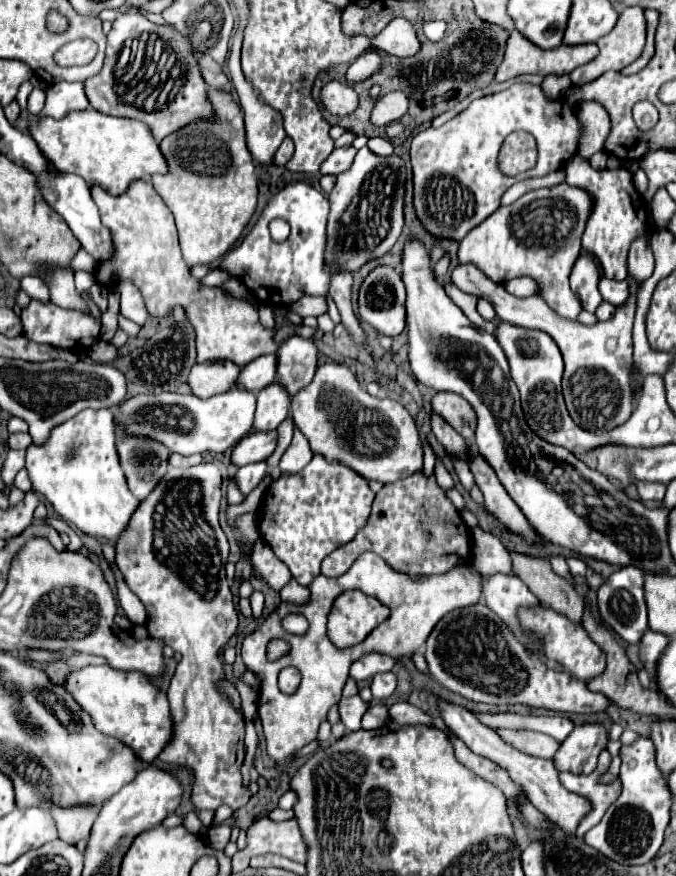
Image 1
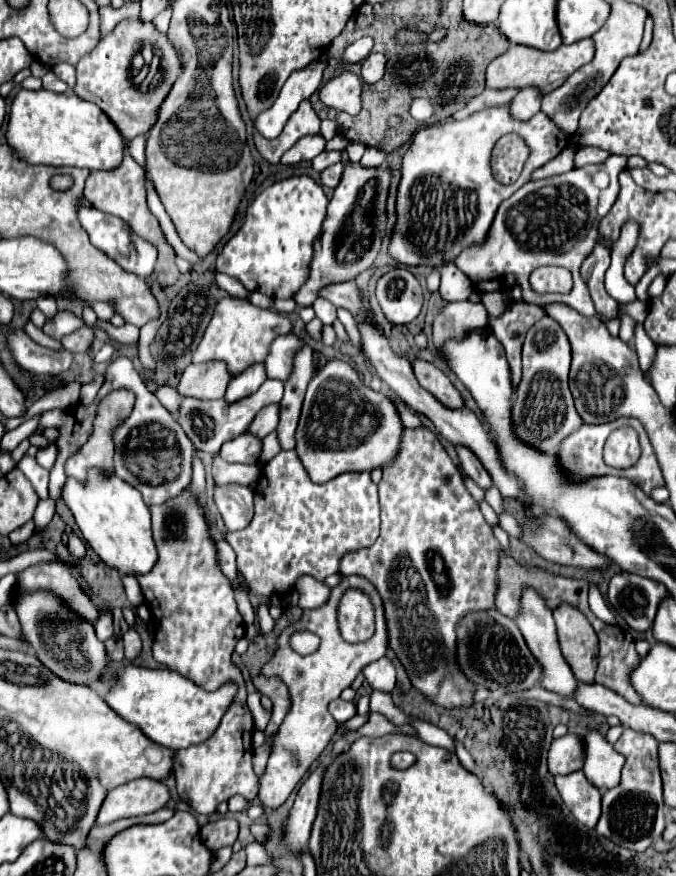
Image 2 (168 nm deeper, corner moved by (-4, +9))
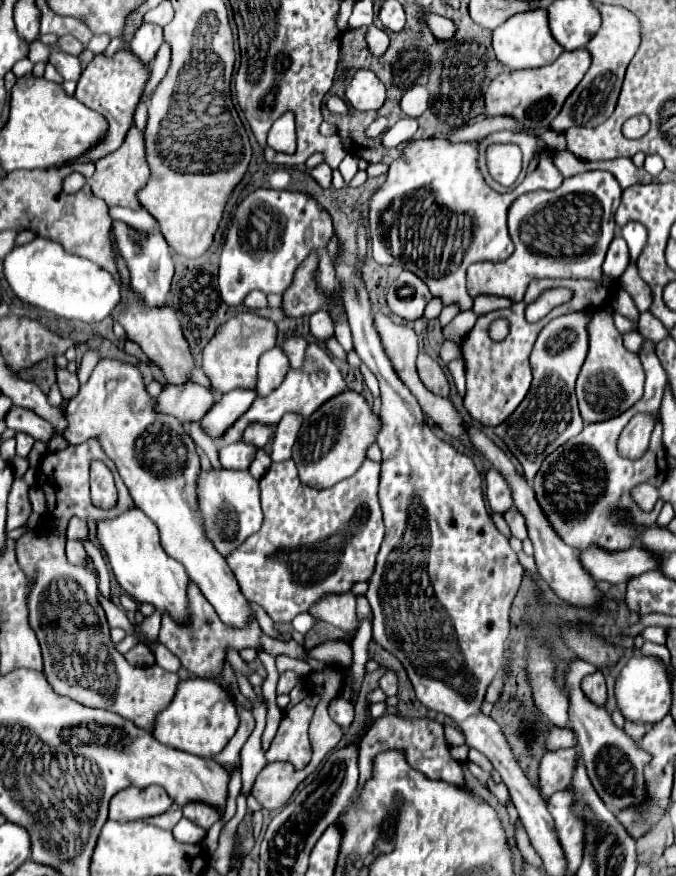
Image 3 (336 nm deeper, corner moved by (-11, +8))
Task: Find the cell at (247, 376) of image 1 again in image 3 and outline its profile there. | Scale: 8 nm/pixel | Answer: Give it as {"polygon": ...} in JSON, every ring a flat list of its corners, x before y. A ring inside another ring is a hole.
{"polygon":[[236,388,224,396,220,396,220,400,212,406,212,410,202,418,202,428,212,436,218,438,220,434,224,434,224,430,236,422,236,418,240,418,240,414,244,414,244,410,248,410,248,406,252,406,252,402,256,400,256,390,252,388]]}

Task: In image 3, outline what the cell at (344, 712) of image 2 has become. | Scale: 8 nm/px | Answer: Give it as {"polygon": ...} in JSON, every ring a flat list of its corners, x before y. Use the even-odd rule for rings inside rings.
{"polygon":[[336,698,332,704,330,704,330,716,332,720,342,726,344,730,352,724,354,720,354,704,350,700,344,700,344,698]]}

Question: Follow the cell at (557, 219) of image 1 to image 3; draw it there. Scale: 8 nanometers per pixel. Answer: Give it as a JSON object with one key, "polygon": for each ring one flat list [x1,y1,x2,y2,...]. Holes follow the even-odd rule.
{"polygon":[[592,170,584,174,570,176,556,190,536,190,516,198,508,210,508,232,514,242,514,252,502,262,476,262,468,268,468,294,472,298,480,294,504,296,514,302,522,302,528,284,534,278,584,278,584,280,602,280,602,262,608,250,608,244,614,238,614,212,620,204,622,188,618,180,604,170]]}

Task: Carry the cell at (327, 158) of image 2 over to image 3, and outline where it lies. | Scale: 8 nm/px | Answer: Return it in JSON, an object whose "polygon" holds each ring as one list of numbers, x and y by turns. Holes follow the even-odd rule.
{"polygon":[[322,162,322,164,316,166,316,168,312,168,310,174,312,174,312,178,314,178,322,188,328,188,328,186,330,186,330,180,332,180,332,168,330,168,326,162]]}

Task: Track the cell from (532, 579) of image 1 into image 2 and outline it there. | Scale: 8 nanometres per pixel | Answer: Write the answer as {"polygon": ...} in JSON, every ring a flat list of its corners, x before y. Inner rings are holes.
{"polygon":[[561,605,553,611,563,657,571,665,577,681,595,683,597,669,597,635,589,621,571,605]]}

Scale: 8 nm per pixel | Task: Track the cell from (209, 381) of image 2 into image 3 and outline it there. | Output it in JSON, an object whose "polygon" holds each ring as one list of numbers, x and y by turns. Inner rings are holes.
{"polygon":[[186,382,182,386,168,384,164,392,156,398,158,410,180,418,184,424,202,420,214,402,216,396,212,394,212,390,196,382]]}

